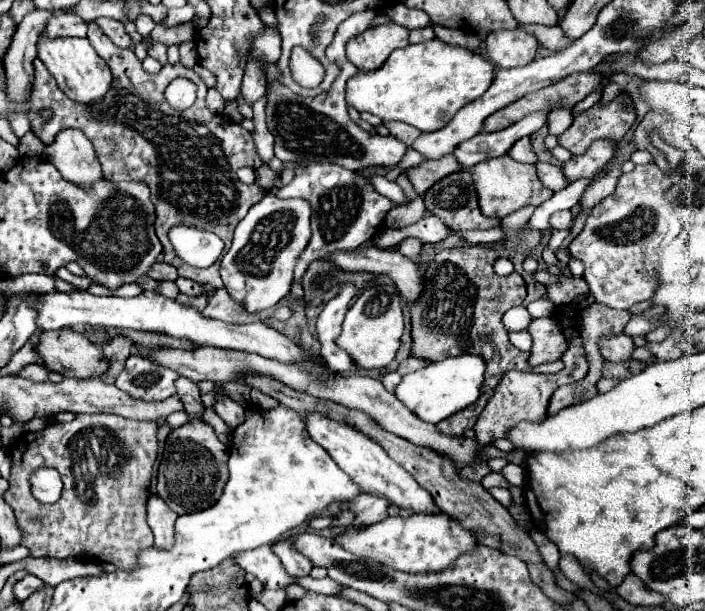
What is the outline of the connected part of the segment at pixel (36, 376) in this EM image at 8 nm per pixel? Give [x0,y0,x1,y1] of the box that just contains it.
[18,363,50,381]

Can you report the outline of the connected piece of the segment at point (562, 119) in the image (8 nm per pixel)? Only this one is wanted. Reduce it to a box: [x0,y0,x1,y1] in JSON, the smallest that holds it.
[548,109,572,135]

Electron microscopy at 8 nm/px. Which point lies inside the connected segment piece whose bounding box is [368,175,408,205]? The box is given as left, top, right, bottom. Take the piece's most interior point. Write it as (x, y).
(383, 186)

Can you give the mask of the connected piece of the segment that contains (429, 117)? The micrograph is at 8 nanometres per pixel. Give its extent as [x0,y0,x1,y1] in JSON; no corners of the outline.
[346,39,494,133]

